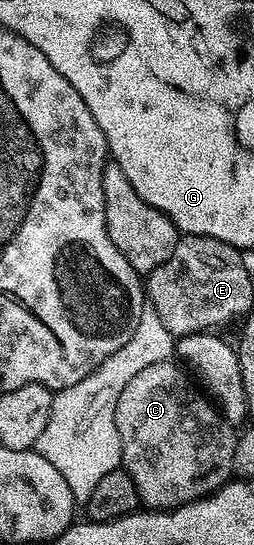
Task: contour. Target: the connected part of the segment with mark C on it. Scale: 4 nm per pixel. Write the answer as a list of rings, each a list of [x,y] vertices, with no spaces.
[[[166,359],[151,363],[151,367],[143,367],[143,371],[139,371],[139,375],[134,375],[127,387],[123,387],[119,403],[115,403],[115,427],[121,444],[120,468],[131,475],[138,502],[149,511],[180,510],[181,505],[192,506],[220,489],[234,472],[238,430],[221,416],[212,400],[202,396],[190,374],[180,364],[173,363]]]

